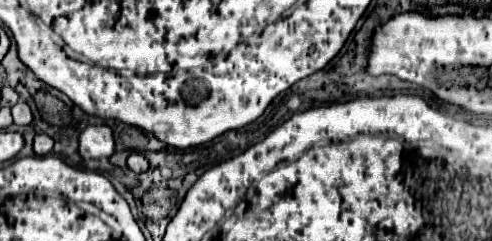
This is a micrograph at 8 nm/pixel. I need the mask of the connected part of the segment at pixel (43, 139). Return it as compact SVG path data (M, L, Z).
M35 135L33 151L37 155L49 155L53 151L53 139L49 135Z

